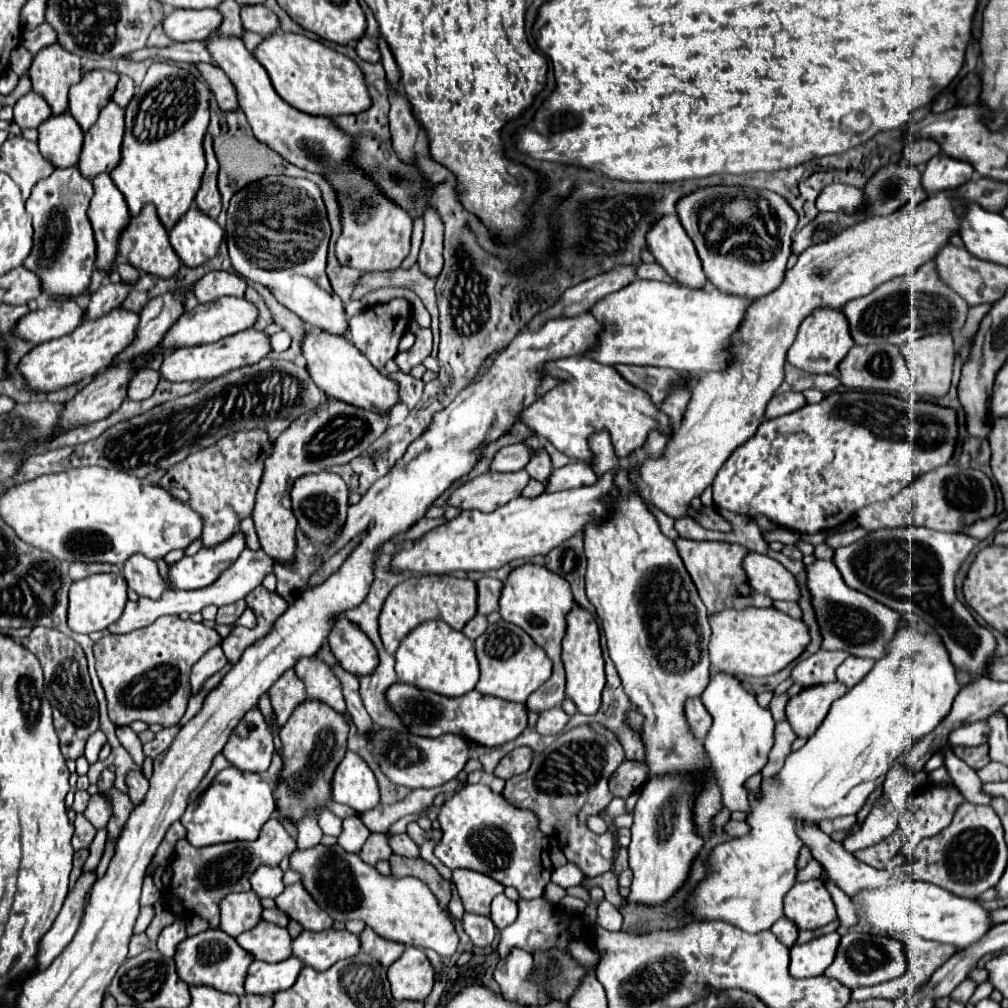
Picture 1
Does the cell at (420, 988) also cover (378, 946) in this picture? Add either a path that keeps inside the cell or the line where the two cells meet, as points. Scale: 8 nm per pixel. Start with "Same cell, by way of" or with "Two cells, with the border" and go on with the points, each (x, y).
Two cells, with the border (387, 968), (400, 958), (400, 955), (406, 950), (406, 946)

